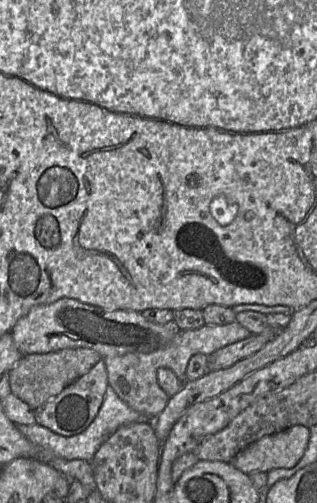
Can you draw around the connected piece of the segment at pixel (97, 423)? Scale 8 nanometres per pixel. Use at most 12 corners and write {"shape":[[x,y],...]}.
{"shape":[[108,385],[94,421],[66,437],[16,425],[34,444],[67,460],[92,462],[100,445],[143,416]]}

